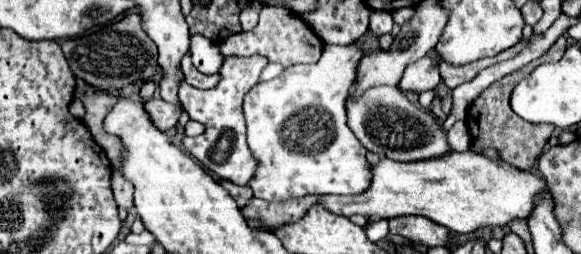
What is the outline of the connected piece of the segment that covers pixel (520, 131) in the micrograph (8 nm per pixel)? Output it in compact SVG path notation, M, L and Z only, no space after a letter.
M561 36L559 42L557 42L545 56L541 56L539 60L527 64L527 66L521 68L519 72L509 74L509 76L505 76L505 78L493 82L489 88L485 88L485 90L471 102L471 106L469 106L469 110L467 110L467 118L465 118L467 128L469 128L469 132L471 132L471 138L473 138L473 142L471 142L471 146L469 146L471 152L481 154L485 148L495 148L495 150L499 152L499 158L501 158L501 160L505 160L505 162L509 162L509 164L513 164L513 166L517 166L517 168L521 168L521 170L531 170L531 168L535 166L537 158L539 158L541 152L543 152L543 146L547 144L547 140L551 138L551 134L553 134L555 128L553 128L551 124L529 124L529 122L521 120L521 118L511 110L511 106L509 106L509 96L511 96L513 88L519 84L519 80L523 80L523 78L525 78L529 72L533 72L539 64L557 62L557 60L563 56L563 52L565 52L565 38Z

